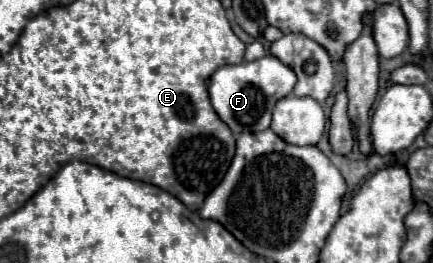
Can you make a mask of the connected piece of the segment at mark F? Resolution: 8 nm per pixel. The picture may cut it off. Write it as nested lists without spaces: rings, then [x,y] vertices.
[[[265,55],[255,61],[243,61],[239,65],[219,67],[209,81],[209,95],[213,109],[235,135],[247,131],[257,133],[269,127],[275,101],[279,101],[279,97],[287,97],[293,91],[295,83],[297,77],[289,65],[281,63],[273,55]]]

